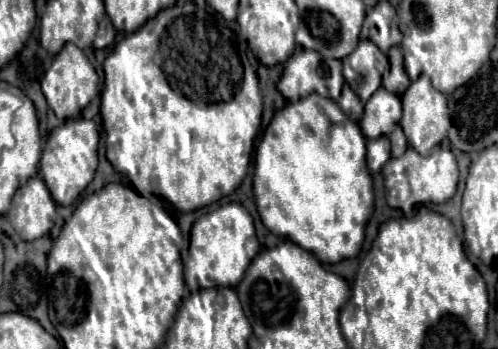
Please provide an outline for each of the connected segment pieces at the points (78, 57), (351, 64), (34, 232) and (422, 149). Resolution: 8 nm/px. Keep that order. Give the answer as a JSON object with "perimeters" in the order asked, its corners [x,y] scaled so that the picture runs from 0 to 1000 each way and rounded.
{"perimeters":[[[[137,120],[108,166],[92,218],[84,223],[84,264],[96,287],[96,304],[108,315],[108,327],[120,344],[157,338],[161,321],[173,309],[173,298],[197,269],[197,212],[189,189],[177,178],[177,166],[169,160],[169,149],[145,120]]],[[[721,109],[719,138],[711,143],[711,155],[687,172],[691,223],[703,241],[703,252],[723,275],[727,292],[735,292],[751,269],[751,258],[763,252],[779,189],[775,158],[743,115]]],[[[80,504],[60,510],[36,539],[28,567],[24,648],[44,688],[72,688],[100,665],[112,630],[112,579],[104,573]]],[[[843,218],[835,235],[827,235],[819,246],[819,258],[811,264],[807,275],[807,304],[811,304],[811,332],[807,332],[807,372],[819,395],[819,413],[823,424],[831,424],[839,441],[855,447],[876,413],[884,413],[896,384],[900,384],[902,370],[910,361],[904,335],[904,321],[900,321],[900,292],[896,292],[896,275],[880,258],[867,252],[863,241],[863,223],[859,218]]]]}

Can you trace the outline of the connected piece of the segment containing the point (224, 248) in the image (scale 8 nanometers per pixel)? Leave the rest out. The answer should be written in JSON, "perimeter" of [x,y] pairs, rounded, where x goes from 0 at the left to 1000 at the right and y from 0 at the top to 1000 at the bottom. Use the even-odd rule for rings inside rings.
{"perimeter":[[[474,579],[402,619],[382,668],[380,748],[369,754],[369,799],[382,831],[472,822],[524,713],[506,619]]]}

